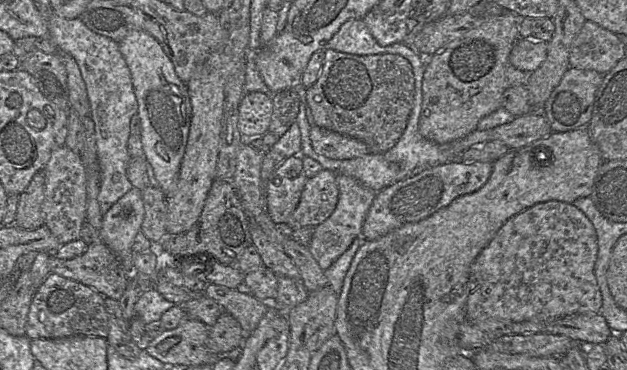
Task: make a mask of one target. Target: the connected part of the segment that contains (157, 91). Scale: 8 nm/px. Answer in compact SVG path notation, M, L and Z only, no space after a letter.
M132 31L118 43L130 70L138 103L144 159L151 165L159 188L169 194L176 187L191 124L192 108L187 85L177 76L160 43L149 33Z

